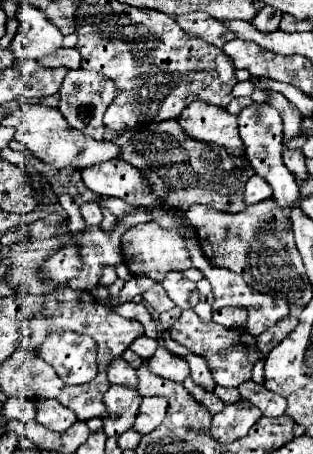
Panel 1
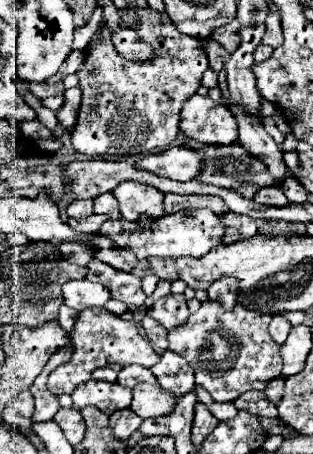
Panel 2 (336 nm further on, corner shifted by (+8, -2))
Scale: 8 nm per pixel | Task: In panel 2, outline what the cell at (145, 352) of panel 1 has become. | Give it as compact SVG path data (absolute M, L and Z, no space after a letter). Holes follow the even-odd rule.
M166 351L160 357L160 363L152 367L152 373L164 389L176 396L182 396L194 389L194 375L188 367L188 361L172 351Z

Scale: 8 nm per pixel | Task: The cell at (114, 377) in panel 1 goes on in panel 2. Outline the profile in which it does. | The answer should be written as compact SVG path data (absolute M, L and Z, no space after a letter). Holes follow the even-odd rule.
M158 383L154 385L140 385L134 387L134 399L130 409L142 417L142 419L154 419L168 415L178 403L178 397L166 389L162 389Z

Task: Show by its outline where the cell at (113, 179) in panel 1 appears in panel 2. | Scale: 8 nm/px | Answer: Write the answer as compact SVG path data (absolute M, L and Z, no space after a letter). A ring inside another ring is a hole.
M124 181L112 191L120 203L120 213L126 221L140 221L142 217L164 217L164 193L150 185L136 181Z

